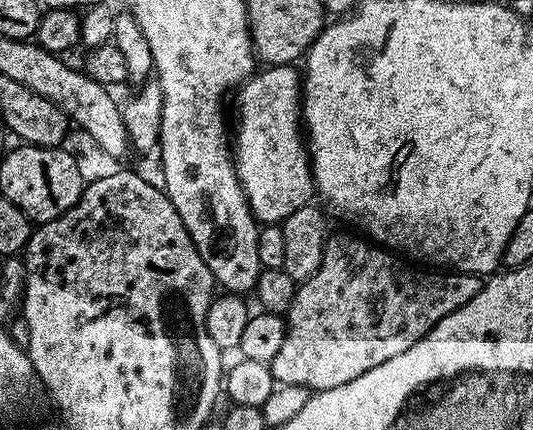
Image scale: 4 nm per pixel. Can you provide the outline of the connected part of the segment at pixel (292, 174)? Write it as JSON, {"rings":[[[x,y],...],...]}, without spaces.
{"rings":[[[272,64],[262,70],[248,76],[234,93],[233,155],[243,193],[256,221],[260,225],[282,225],[293,210],[312,203],[317,189],[305,143],[300,69],[295,64]]]}

